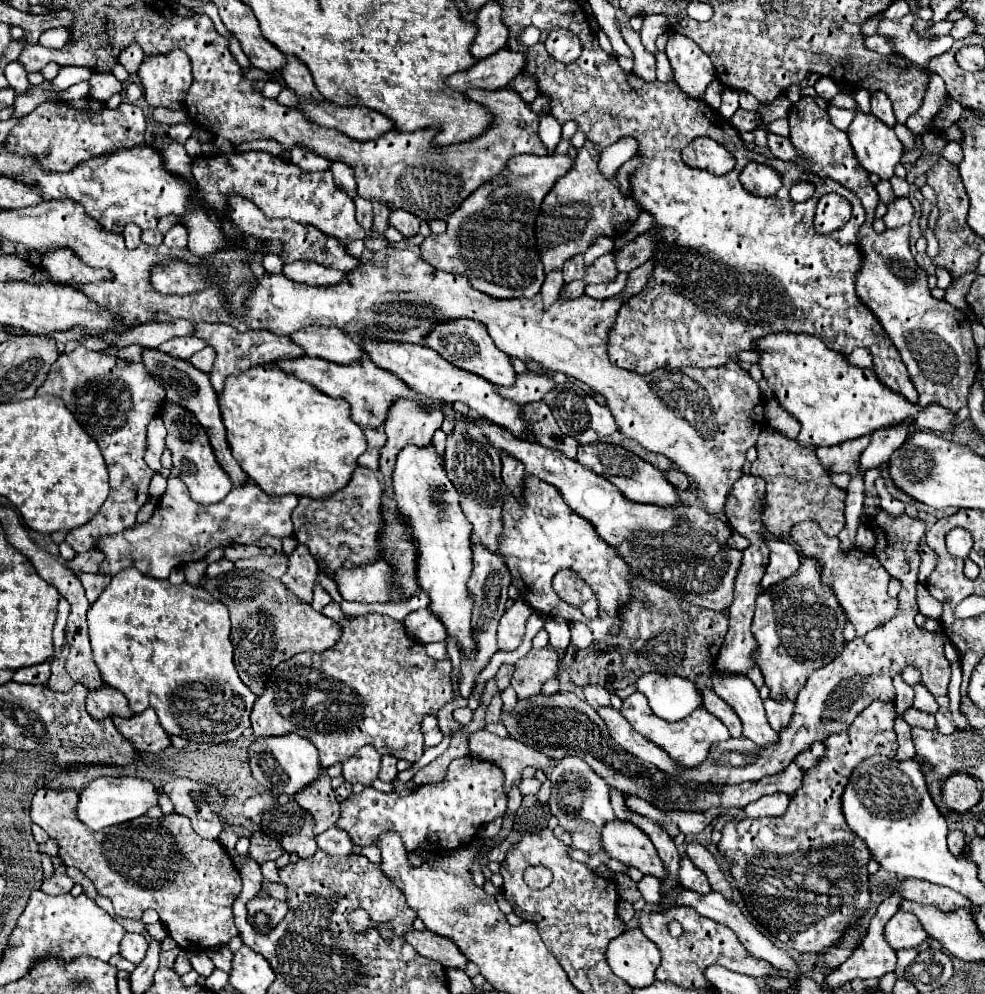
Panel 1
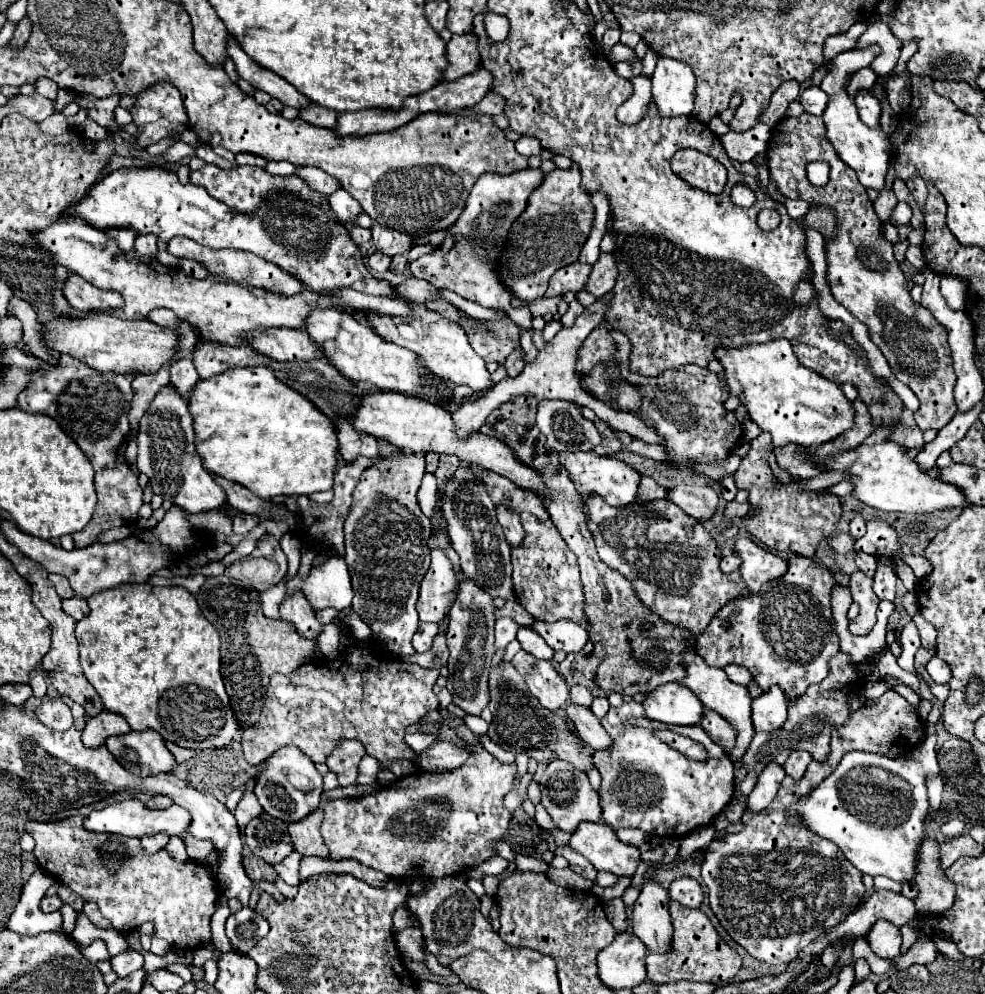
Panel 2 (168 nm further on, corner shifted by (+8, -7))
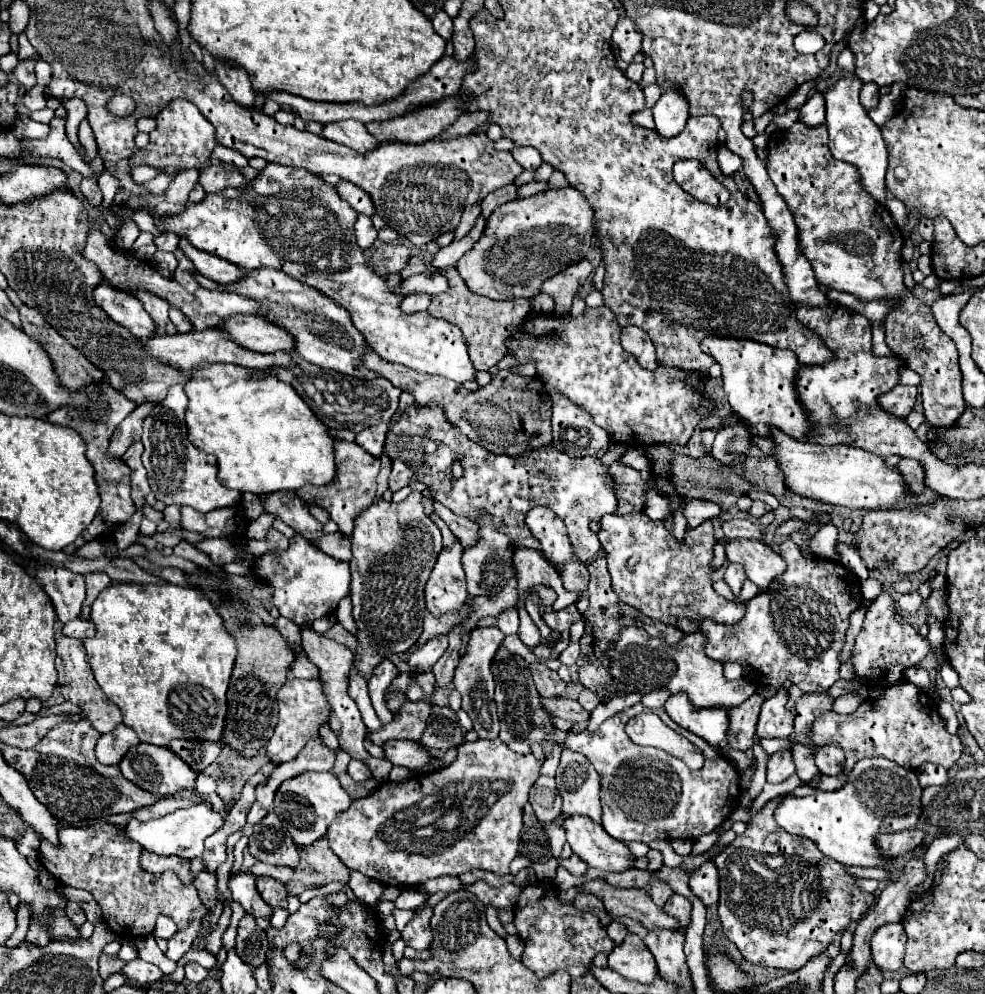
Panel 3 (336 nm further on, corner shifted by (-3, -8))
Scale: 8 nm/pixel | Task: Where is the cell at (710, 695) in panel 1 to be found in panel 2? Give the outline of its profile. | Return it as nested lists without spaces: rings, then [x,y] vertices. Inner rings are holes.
[[[705,711],[705,717],[701,721],[701,727],[707,731],[707,735],[725,751],[731,753],[731,749],[735,747],[735,731],[733,727],[721,717],[715,715],[715,711]]]

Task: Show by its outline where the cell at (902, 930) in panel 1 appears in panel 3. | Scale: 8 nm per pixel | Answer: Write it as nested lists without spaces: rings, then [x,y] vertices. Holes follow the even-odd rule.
[[[902,922],[880,926],[872,940],[872,960],[880,970],[900,970],[904,966],[904,948],[906,948],[906,932]]]

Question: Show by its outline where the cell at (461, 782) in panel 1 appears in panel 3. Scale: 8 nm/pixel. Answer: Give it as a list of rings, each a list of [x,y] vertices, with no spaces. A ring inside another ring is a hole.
[[[500,738],[464,742],[456,752],[456,760],[446,768],[406,782],[384,782],[374,794],[354,800],[352,806],[340,812],[334,824],[330,824],[328,840],[332,852],[350,870],[358,870],[396,888],[412,888],[438,876],[460,876],[472,868],[508,874],[508,866],[518,854],[522,808],[528,802],[532,784],[540,776],[540,762],[532,754],[520,756],[512,752]]]

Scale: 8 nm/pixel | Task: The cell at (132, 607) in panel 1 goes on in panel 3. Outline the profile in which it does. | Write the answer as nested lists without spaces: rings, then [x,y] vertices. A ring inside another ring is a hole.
[[[112,584],[110,588],[102,590],[98,594],[98,598],[92,604],[92,614],[90,618],[96,624],[96,634],[92,638],[84,640],[86,646],[86,654],[90,656],[90,666],[94,672],[96,682],[100,684],[102,692],[122,710],[124,716],[124,724],[130,726],[138,738],[142,742],[148,744],[156,744],[156,746],[166,746],[170,744],[170,740],[178,740],[178,738],[190,738],[190,740],[210,740],[210,742],[220,742],[224,726],[226,726],[226,692],[228,692],[228,682],[230,682],[230,672],[236,660],[236,644],[234,638],[226,632],[222,618],[218,616],[218,612],[214,610],[214,606],[202,596],[202,592],[192,590],[192,588],[184,588],[184,586],[176,586],[176,584],[164,584],[164,586],[154,586],[154,584]]]

